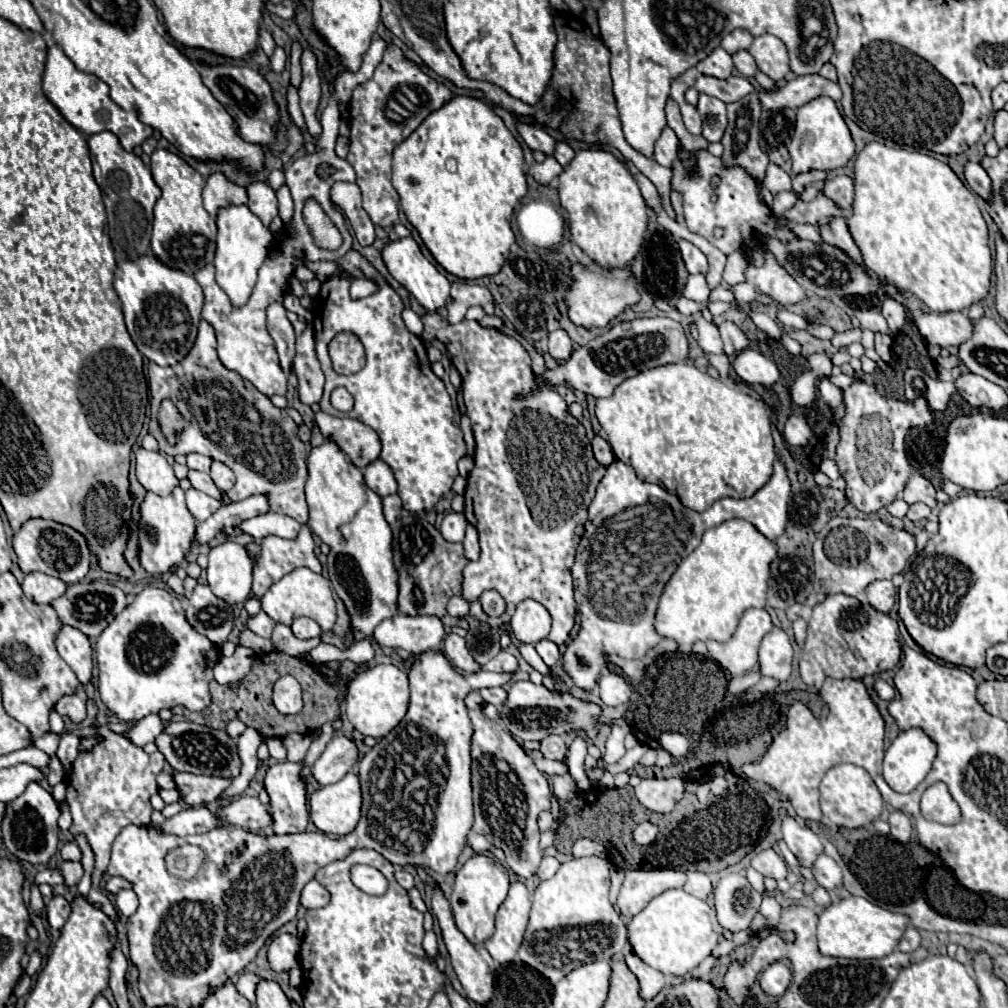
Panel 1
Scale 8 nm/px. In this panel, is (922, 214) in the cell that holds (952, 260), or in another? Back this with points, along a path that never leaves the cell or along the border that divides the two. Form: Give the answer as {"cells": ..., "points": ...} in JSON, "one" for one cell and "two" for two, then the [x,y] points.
{"cells":"one","points":[[926,242]]}

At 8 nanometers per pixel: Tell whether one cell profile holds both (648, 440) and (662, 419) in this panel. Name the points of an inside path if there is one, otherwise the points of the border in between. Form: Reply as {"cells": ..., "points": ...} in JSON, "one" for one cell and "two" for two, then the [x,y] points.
{"cells":"one","points":[[659,431]]}

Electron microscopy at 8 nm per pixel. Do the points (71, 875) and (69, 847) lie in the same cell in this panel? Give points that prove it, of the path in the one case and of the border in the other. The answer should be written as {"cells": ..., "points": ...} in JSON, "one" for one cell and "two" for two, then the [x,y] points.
{"cells":"two","points":[[60,860],[66,862],[81,862]]}

